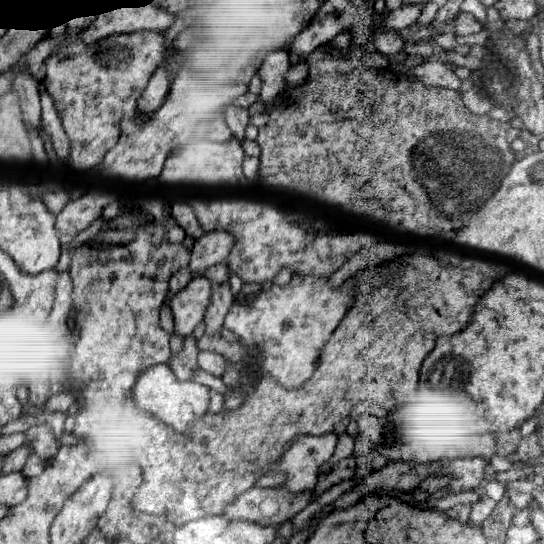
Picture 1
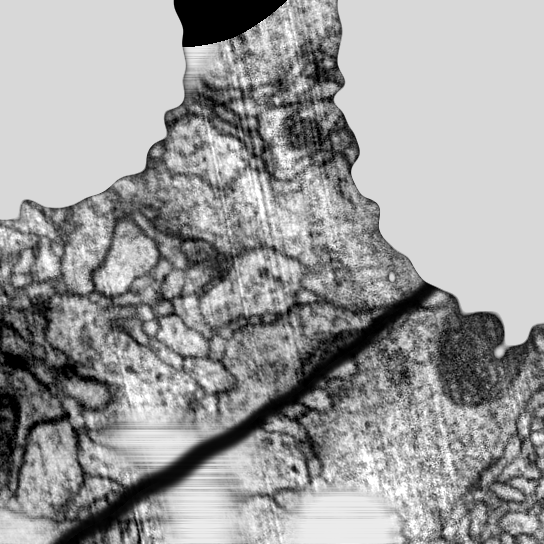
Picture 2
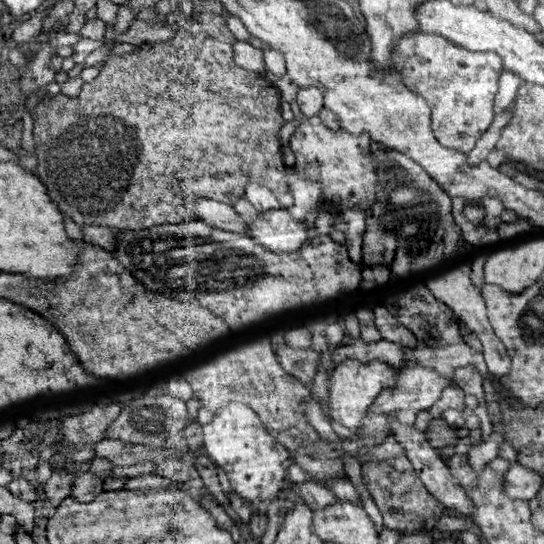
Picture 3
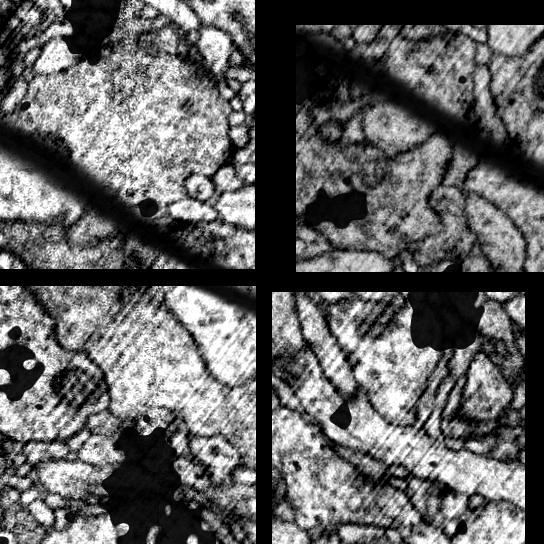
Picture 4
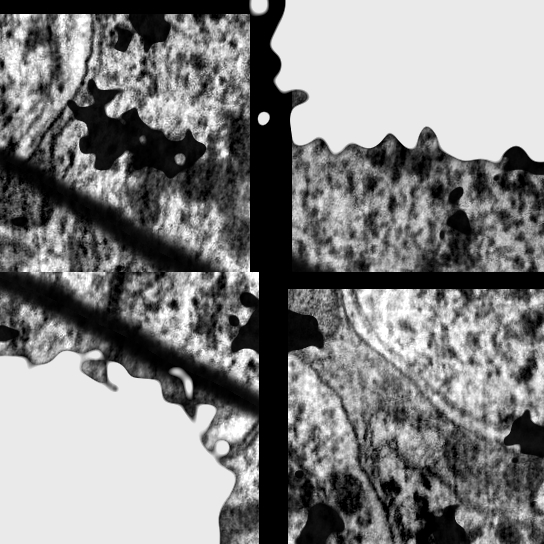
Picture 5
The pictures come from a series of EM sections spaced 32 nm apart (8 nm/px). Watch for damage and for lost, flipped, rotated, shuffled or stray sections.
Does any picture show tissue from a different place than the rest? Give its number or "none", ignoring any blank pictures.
5

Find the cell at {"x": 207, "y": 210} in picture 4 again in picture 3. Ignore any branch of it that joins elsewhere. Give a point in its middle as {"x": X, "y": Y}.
{"x": 224, "y": 217}

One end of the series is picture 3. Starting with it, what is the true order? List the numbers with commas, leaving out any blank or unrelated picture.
3, 2, 1, 4

